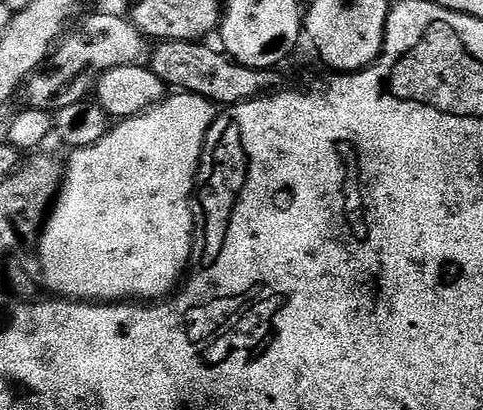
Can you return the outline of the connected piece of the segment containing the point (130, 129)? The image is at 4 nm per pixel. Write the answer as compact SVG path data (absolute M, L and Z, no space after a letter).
M173 92L166 97L164 102L159 103L158 106L152 106L145 114L118 121L109 133L103 136L103 140L99 140L99 144L86 150L74 150L68 155L70 157L69 166L67 162L63 170L63 189L57 201L54 202L48 218L45 219L45 228L39 239L41 274L45 277L46 288L53 293L50 295L60 296L65 300L96 302L98 304L133 304L138 300L149 304L174 293L175 287L182 281L195 254L193 210L189 207L189 201L192 198L194 201L195 198L195 183L199 178L201 149L205 147L205 134L213 127L213 121L217 118L218 113L218 107L214 103L208 102L203 96Z

